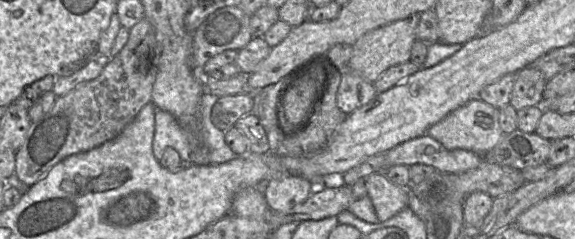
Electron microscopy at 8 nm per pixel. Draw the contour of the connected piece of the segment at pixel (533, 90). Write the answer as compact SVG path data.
M525 67L516 73L510 104L517 110L541 105L547 80L535 67Z

